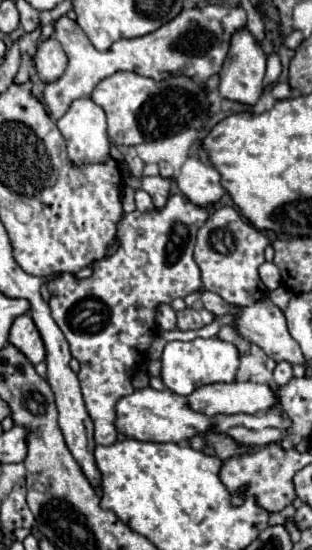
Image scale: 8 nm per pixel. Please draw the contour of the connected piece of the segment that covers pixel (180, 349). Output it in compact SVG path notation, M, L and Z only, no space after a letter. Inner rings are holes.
M194 338L190 342L168 342L162 354L162 372L160 378L164 386L178 394L190 396L198 386L214 384L214 382L234 382L238 370L236 348L218 338Z

